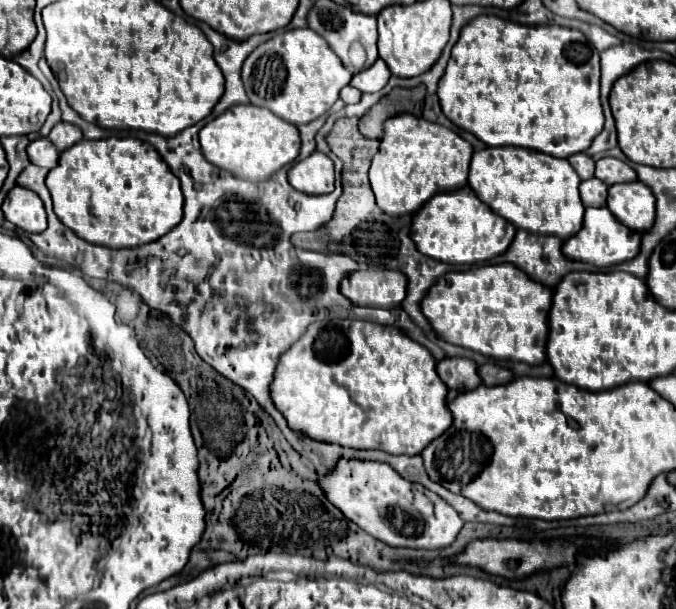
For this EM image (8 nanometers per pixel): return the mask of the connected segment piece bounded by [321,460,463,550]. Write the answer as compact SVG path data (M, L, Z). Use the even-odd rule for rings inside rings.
M341 460L341 468L337 468L333 476L325 476L321 484L325 484L329 500L333 500L333 504L337 504L337 508L341 508L349 520L361 524L365 532L389 546L439 550L453 544L459 530L463 528L463 520L457 516L457 512L439 496L433 496L435 518L423 518L413 506L413 484L401 480L401 476L397 476L389 464Z

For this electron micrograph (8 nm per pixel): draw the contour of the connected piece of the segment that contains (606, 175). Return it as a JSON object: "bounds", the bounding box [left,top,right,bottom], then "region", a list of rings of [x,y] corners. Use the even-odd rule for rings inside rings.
{"bounds":[595,158,637,186],"region":[[[601,158],[597,162],[595,176],[599,180],[603,180],[607,186],[637,180],[637,172],[629,164],[625,164],[623,160],[617,160],[617,158]]]}

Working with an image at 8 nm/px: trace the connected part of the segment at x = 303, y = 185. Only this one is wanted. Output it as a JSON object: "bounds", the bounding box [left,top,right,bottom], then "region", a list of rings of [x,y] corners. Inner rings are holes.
{"bounds":[289,150,333,194],"region":[[[317,150],[289,170],[289,184],[305,194],[333,192],[333,182],[333,160]]]}

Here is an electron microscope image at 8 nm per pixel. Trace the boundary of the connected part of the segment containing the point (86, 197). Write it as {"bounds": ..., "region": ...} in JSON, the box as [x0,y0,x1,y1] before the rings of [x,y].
{"bounds":[47,138,183,248],"region":[[[137,138],[81,140],[59,156],[59,164],[47,174],[47,188],[57,218],[77,236],[109,248],[137,248],[159,240],[183,220],[183,194],[179,178],[169,170],[159,152]]]}

